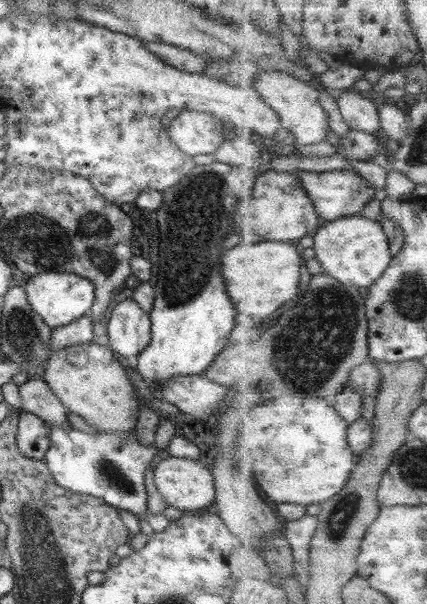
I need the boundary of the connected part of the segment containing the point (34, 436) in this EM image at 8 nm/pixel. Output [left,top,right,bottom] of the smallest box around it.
[16,412,49,460]

